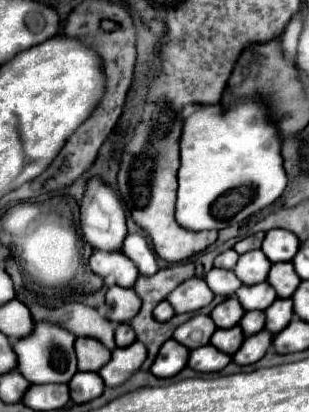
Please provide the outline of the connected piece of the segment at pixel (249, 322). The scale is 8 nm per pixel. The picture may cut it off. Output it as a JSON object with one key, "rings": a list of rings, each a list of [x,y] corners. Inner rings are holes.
{"rings":[[[258,310],[246,312],[244,318],[240,320],[240,328],[244,330],[244,336],[252,336],[252,334],[264,330],[264,322],[266,322],[264,312],[258,312]]]}

